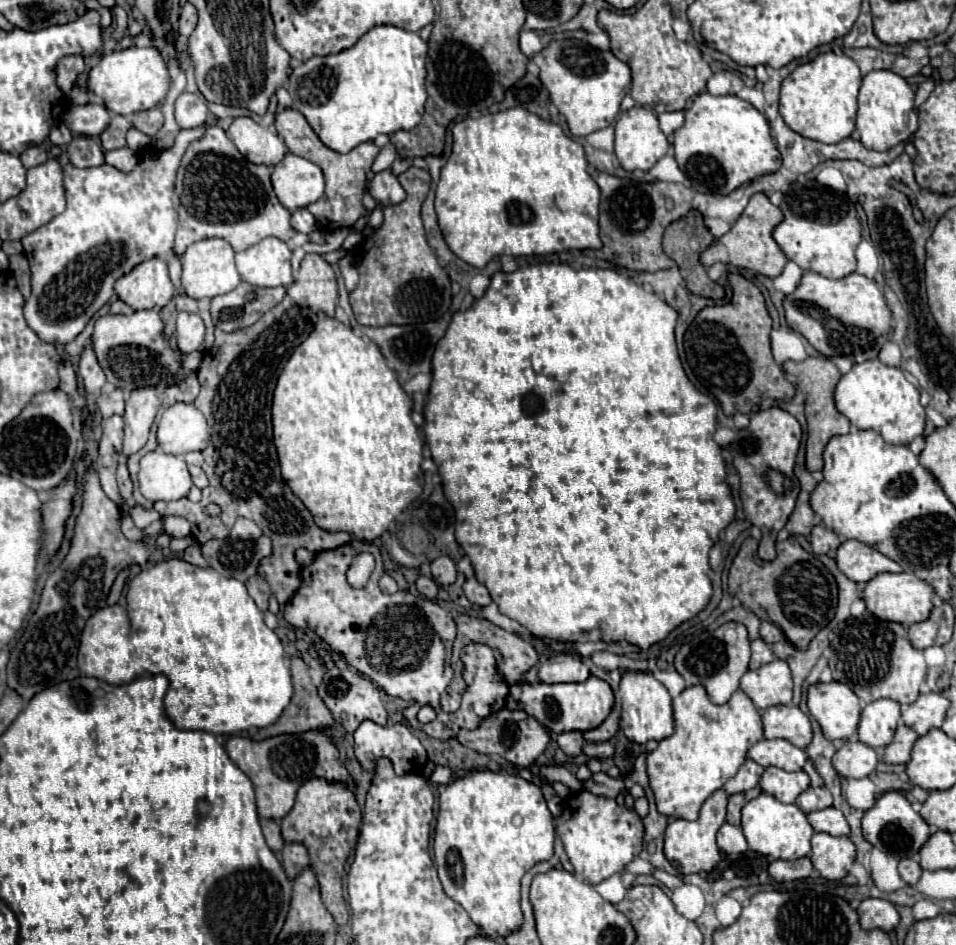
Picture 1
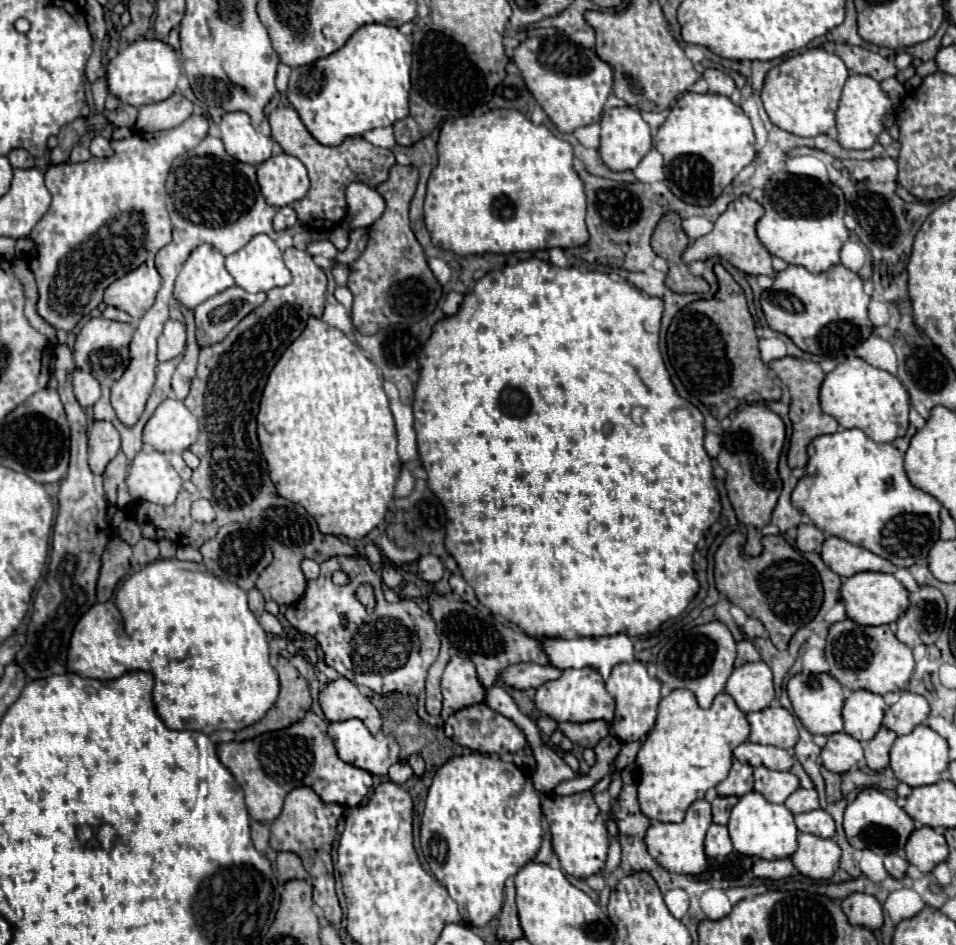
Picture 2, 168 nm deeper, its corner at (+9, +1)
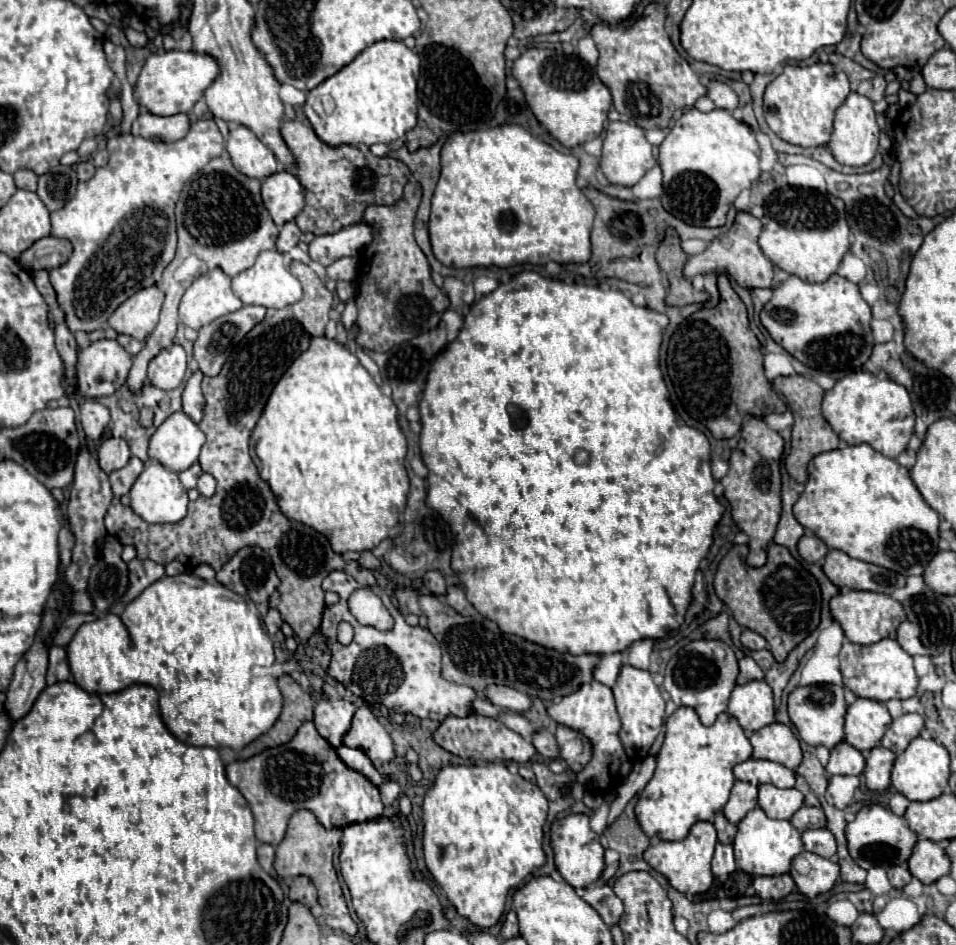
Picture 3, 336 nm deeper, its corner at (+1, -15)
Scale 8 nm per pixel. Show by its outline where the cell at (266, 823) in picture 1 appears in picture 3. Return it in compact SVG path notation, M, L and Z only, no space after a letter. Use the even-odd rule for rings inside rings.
M259 844L257 846L257 860L265 872L273 870L273 860L275 860L275 848L269 844Z

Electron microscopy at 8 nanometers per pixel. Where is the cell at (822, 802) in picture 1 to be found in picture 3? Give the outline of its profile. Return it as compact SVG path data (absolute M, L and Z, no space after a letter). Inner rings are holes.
M801 806L793 818L789 820L799 832L805 832L809 828L823 828L825 826L825 814L821 808L811 808L811 806Z

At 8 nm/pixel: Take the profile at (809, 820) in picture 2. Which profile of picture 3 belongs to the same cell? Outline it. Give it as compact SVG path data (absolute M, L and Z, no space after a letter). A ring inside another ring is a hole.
M819 828L819 830L805 830L801 834L801 840L803 840L803 848L813 852L813 854L819 854L823 858L831 858L835 856L837 852L837 844L835 844L835 838L833 834L827 830L827 828Z

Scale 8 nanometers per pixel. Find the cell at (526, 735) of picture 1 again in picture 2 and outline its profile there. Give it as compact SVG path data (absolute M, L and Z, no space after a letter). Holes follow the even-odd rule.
M475 704L475 706L463 708L457 714L453 714L445 724L445 734L455 744L465 746L475 752L481 752L481 754L497 754L497 756L515 754L527 746L527 738L519 730L519 726L513 720L505 718L503 714L491 710L487 704Z

